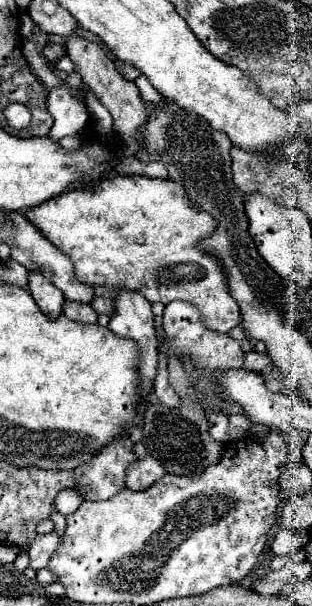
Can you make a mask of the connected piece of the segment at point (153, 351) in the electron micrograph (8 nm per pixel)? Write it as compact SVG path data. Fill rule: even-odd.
M125 287L117 289L115 291L115 311L111 315L109 329L119 337L131 337L139 343L139 351L141 351L141 363L139 363L141 389L145 391L145 395L149 395L153 391L153 379L155 379L155 373L157 373L157 335L155 335L155 327L153 327L151 303L137 291L131 291L131 289L125 289Z

